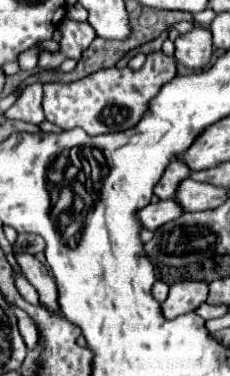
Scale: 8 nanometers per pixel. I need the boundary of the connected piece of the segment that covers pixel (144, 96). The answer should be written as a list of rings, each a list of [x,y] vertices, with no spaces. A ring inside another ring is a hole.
[[[157,51],[147,57],[143,69],[139,71],[133,71],[129,67],[125,69],[111,67],[111,69],[101,69],[93,75],[87,75],[75,83],[45,83],[43,85],[45,117],[47,121],[63,129],[81,127],[89,135],[125,131],[125,129],[131,129],[145,115],[149,101],[175,75],[177,75],[175,59]]]

